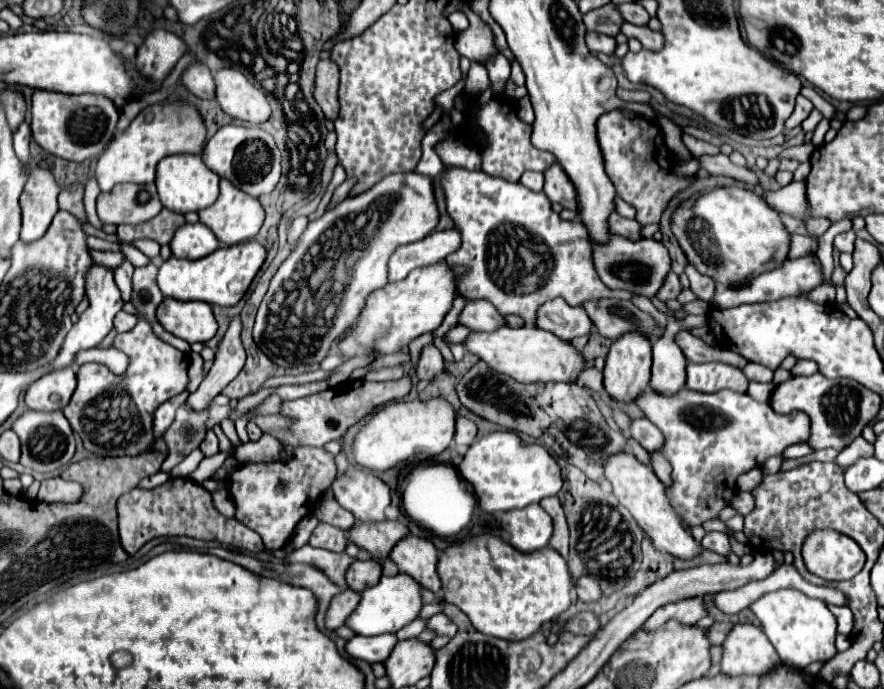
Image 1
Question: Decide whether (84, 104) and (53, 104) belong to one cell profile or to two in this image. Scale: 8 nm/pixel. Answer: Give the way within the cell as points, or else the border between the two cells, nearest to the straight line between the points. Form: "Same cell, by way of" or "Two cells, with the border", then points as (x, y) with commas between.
Same cell, by way of (68, 104)

